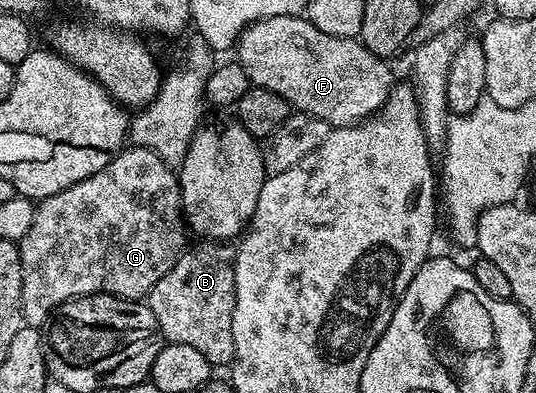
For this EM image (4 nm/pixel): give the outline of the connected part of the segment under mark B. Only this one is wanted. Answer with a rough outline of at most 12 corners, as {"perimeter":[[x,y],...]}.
{"perimeter":[[186,248],[147,304],[166,342],[232,366],[235,253]]}

